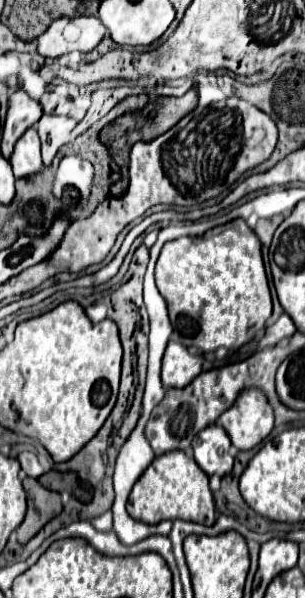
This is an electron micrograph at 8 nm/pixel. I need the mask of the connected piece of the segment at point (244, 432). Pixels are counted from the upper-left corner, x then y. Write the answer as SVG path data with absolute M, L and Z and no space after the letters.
M250 389L220 415L218 423L226 429L232 445L238 451L250 451L272 431L274 413L264 393Z

